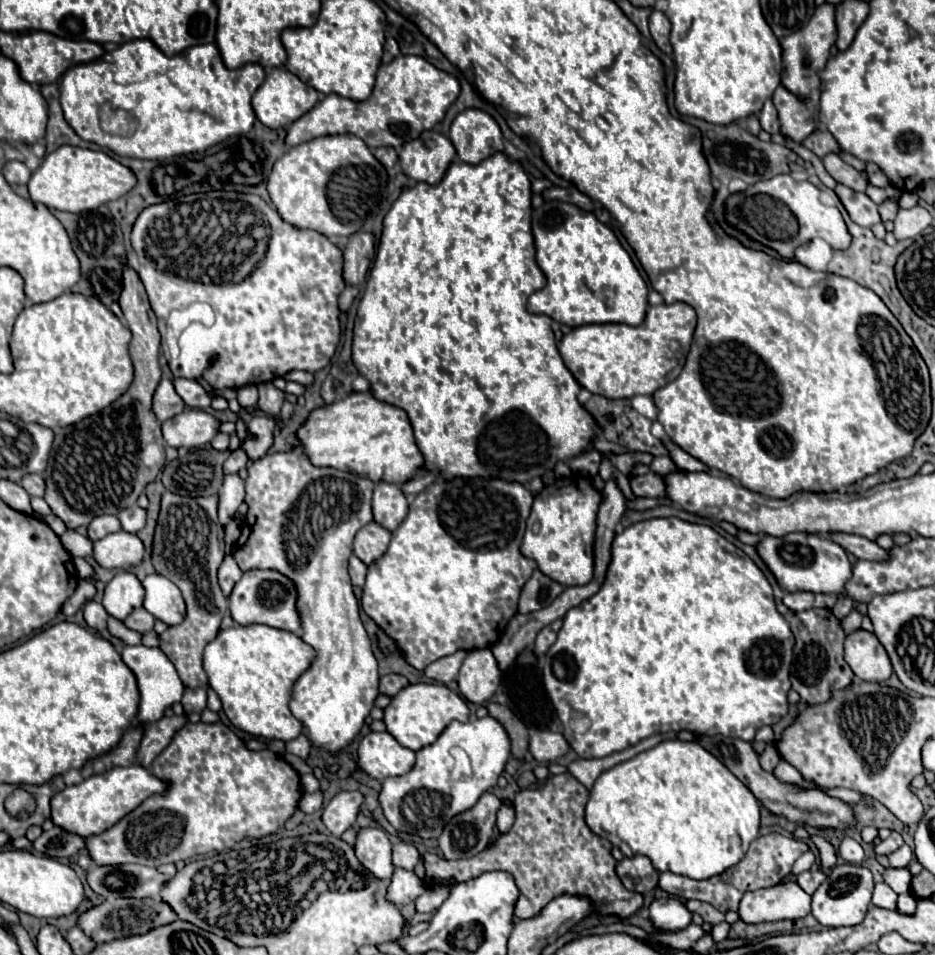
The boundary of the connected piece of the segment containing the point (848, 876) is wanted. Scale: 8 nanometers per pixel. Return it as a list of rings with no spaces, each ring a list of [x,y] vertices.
[[[840,864],[834,866],[832,872],[826,876],[826,880],[820,884],[820,888],[812,894],[812,916],[828,928],[838,926],[856,926],[866,916],[866,910],[870,908],[870,896],[872,896],[874,880],[872,872],[866,866],[860,864]]]

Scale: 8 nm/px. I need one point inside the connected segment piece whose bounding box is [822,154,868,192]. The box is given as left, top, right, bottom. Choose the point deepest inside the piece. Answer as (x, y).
(841, 172)

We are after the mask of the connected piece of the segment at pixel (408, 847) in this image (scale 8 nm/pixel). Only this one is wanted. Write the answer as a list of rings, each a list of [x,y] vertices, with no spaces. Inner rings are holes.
[[[398,842],[398,844],[392,846],[392,864],[394,864],[394,868],[414,870],[418,860],[420,860],[420,854],[418,854],[418,850],[412,844]]]

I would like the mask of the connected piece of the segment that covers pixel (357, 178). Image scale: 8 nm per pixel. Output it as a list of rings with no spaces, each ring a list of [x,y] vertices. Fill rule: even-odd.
[[[336,134],[290,148],[272,168],[268,194],[282,220],[294,228],[316,230],[332,238],[358,232],[368,212],[382,200],[386,184],[386,168],[374,158],[370,148],[354,134]]]

